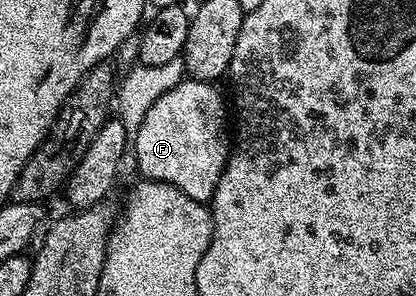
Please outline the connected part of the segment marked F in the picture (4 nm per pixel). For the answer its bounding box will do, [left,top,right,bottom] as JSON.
[134,77,230,204]

